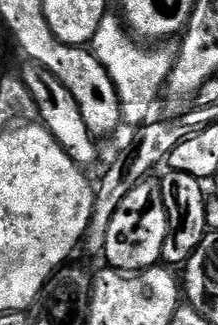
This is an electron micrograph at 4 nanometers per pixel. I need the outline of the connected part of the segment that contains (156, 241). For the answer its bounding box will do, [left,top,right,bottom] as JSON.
[104,177,168,273]

